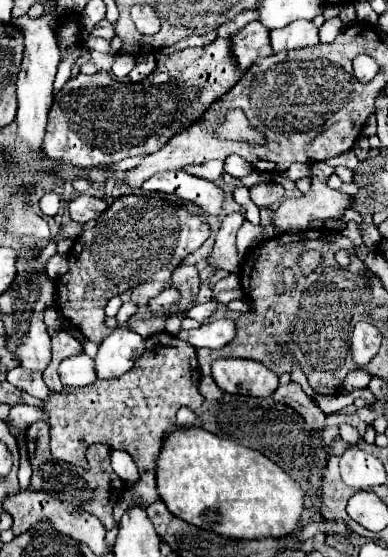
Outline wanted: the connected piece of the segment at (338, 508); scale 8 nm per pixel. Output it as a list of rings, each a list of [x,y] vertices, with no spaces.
[[[334,438],[330,444],[330,456],[328,456],[328,468],[326,468],[326,478],[322,482],[322,516],[324,520],[344,520],[356,534],[372,538],[372,532],[356,524],[348,514],[346,514],[346,502],[352,496],[352,488],[348,488],[338,470],[338,460],[340,456],[348,450],[348,442],[342,438]]]

